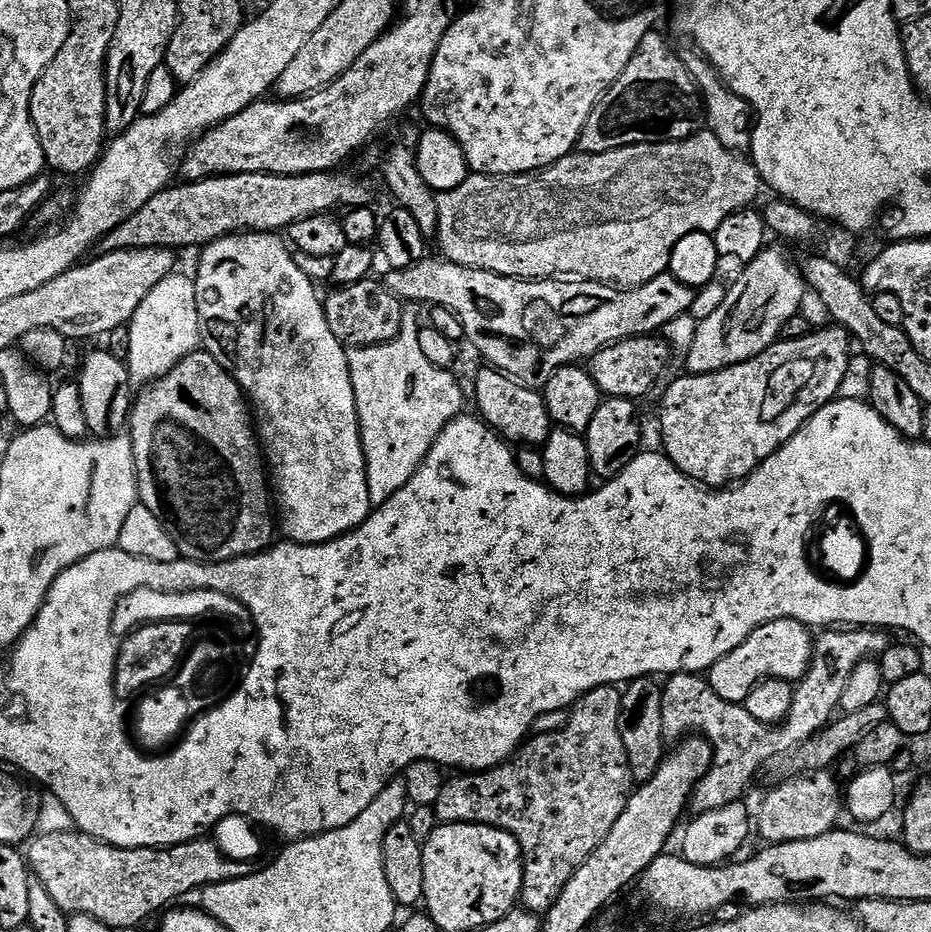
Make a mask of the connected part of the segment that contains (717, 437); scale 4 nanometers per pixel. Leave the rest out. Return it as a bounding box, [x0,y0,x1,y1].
[660,326,850,490]

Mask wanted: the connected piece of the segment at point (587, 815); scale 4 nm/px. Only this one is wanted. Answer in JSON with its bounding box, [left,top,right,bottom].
[434,686,633,913]

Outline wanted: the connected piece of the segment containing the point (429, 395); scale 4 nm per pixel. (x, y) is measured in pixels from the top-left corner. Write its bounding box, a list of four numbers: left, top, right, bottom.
[347,318,465,506]

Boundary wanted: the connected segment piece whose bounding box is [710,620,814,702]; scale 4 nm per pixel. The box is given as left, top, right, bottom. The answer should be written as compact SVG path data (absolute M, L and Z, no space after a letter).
M775 620L755 628L750 638L742 646L730 650L710 670L710 683L712 689L720 694L723 700L742 702L750 694L753 684L760 683L762 678L799 678L808 673L808 662L812 658L813 637L808 637L809 629L797 620Z

